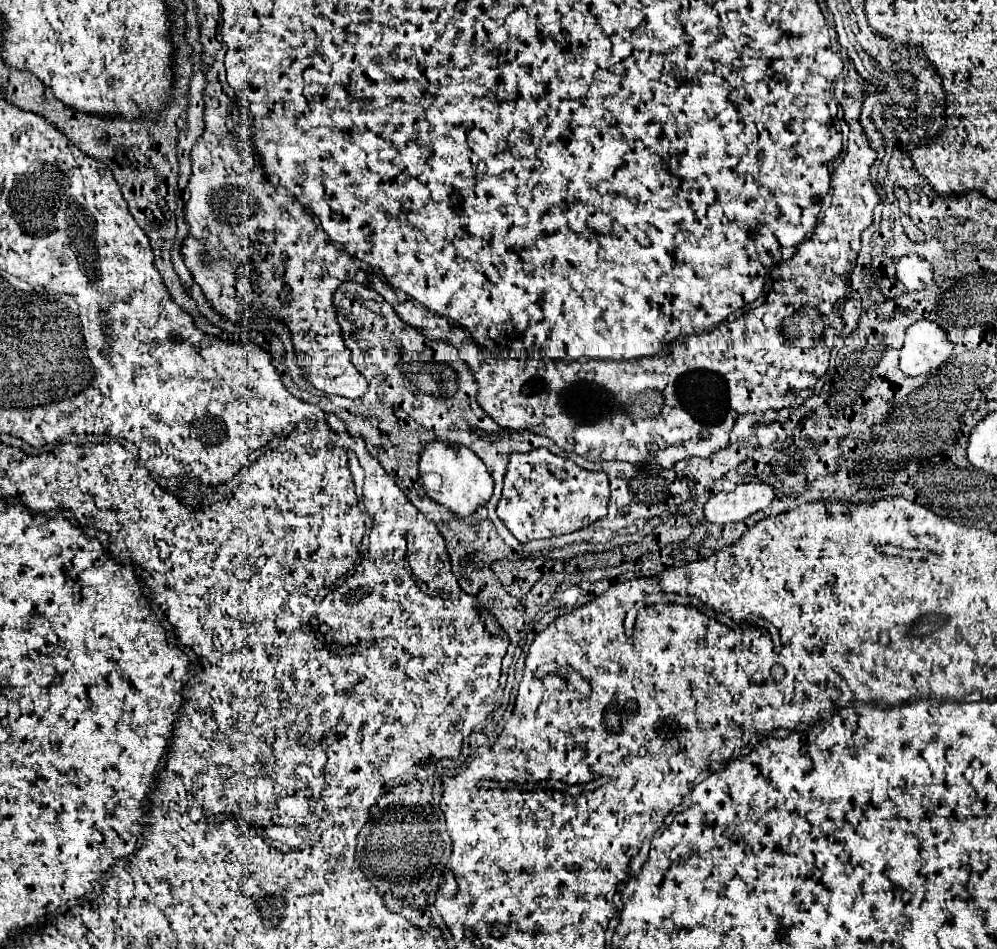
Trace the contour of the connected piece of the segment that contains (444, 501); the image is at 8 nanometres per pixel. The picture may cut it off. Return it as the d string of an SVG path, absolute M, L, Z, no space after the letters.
M432 442L424 448L420 456L420 476L424 474L438 474L442 478L442 486L438 492L424 486L424 492L436 500L438 504L446 506L456 518L468 518L472 516L480 506L484 506L492 498L494 480L484 466L484 462L466 446L460 444L444 444L444 442Z

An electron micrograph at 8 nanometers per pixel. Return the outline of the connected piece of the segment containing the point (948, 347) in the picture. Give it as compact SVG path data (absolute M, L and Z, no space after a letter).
M920 320L906 330L904 348L900 352L900 370L906 376L920 376L922 372L936 370L950 358L954 342L936 322Z

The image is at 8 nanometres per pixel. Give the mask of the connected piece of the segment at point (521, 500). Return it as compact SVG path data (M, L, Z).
M542 447L528 453L514 453L508 462L504 490L498 500L498 516L518 542L552 538L586 528L606 516L610 486L604 472L590 472L576 462Z

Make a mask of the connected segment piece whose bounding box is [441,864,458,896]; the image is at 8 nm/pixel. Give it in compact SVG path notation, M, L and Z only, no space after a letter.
M448 864L446 866L446 870L444 871L444 880L445 883L441 889L444 896L452 896L452 894L456 894L456 890L458 890L458 886L456 886L456 878L454 878L452 870L448 868Z

